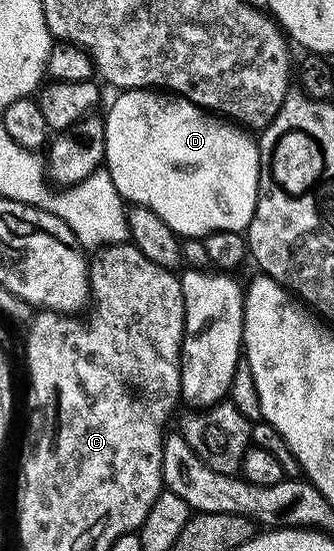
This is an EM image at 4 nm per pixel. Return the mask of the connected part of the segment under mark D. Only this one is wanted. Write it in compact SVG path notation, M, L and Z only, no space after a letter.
M125 89L118 95L121 96L103 115L104 166L122 200L159 213L173 232L185 239L201 239L216 231L244 232L257 204L257 182L261 176L258 140L254 136L252 139L249 136L252 134L238 124L195 105L182 95L161 89Z

